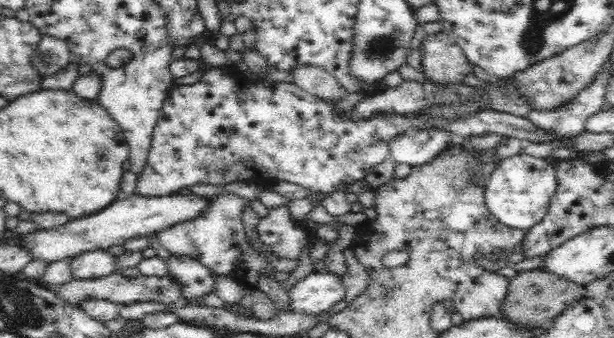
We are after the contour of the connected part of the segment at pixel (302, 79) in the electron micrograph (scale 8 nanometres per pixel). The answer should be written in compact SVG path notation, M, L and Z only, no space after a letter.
M300 64L290 70L291 78L299 88L327 101L337 102L340 84L327 71L317 65Z

